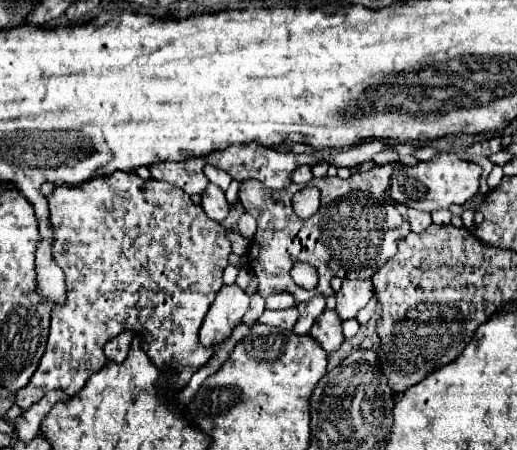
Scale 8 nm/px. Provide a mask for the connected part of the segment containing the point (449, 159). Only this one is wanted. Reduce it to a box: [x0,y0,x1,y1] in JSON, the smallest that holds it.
[390,154,482,212]

